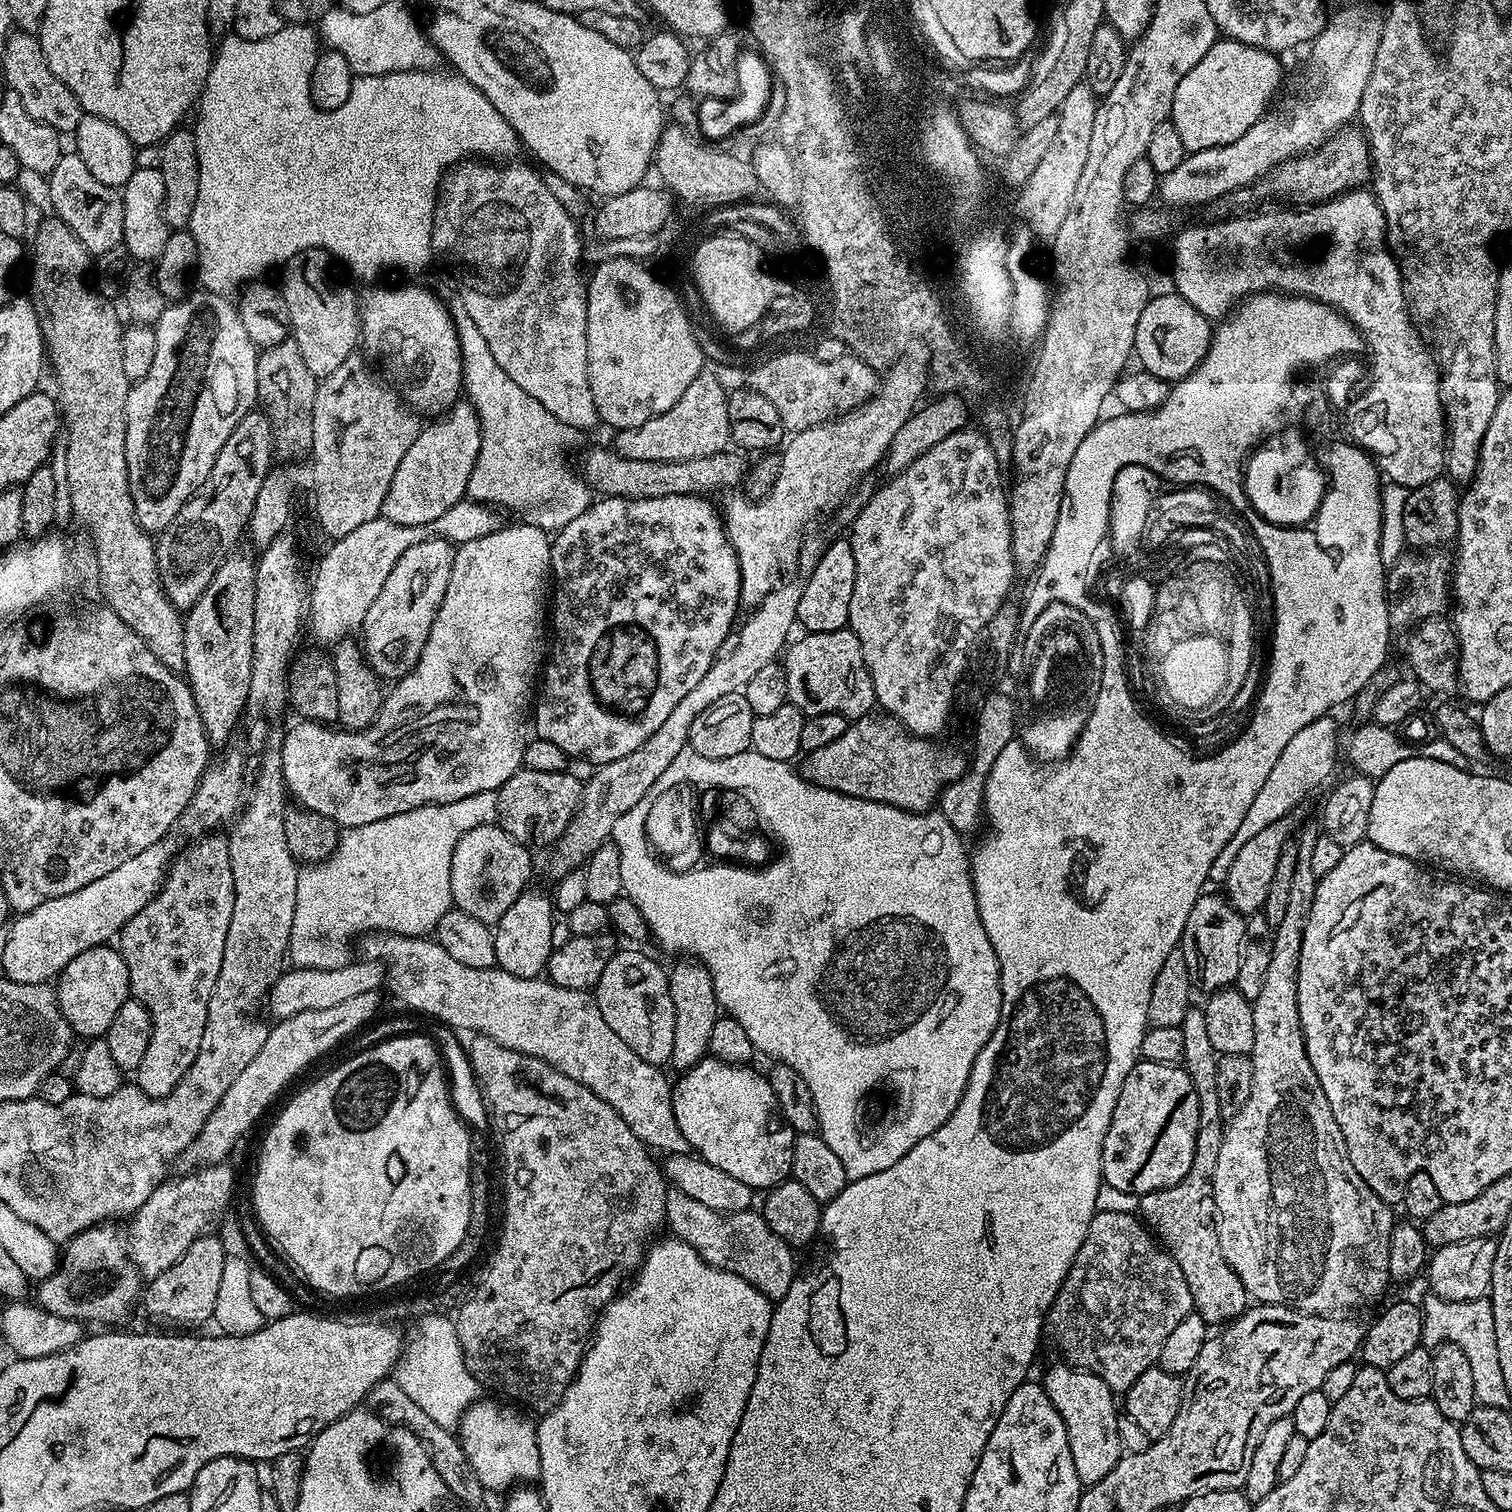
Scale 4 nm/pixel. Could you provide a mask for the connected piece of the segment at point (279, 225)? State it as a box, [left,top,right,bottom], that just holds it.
[187,26,522,297]

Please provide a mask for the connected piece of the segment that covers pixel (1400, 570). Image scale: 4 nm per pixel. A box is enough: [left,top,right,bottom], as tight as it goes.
[1387,550,1450,629]

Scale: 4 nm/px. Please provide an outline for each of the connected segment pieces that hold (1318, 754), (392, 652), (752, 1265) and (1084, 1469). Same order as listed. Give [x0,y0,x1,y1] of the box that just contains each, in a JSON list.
[[1209,715,1336,886],[362,537,456,682],[664,1190,798,1302],[1042,1362,1125,1485]]

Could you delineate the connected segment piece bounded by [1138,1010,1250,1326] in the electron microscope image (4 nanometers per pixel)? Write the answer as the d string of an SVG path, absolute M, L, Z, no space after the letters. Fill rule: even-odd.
M1188 1011L1179 1027L1182 1030L1184 1051L1182 1067L1190 1074L1190 1082L1194 1082L1194 1090L1200 1103L1200 1129L1196 1135L1196 1149L1190 1170L1177 1184L1157 1192L1147 1192L1139 1197L1139 1215L1153 1237L1172 1255L1174 1262L1178 1262L1186 1278L1195 1312L1209 1326L1223 1326L1242 1315L1244 1309L1249 1307L1250 1297L1230 1262L1226 1262L1222 1246L1218 1246L1216 1237L1212 1175L1214 1166L1218 1166L1218 1153L1222 1151L1222 1138L1226 1127L1226 1118L1218 1106L1218 1054L1210 1043L1210 1037L1206 1035L1203 1011Z

